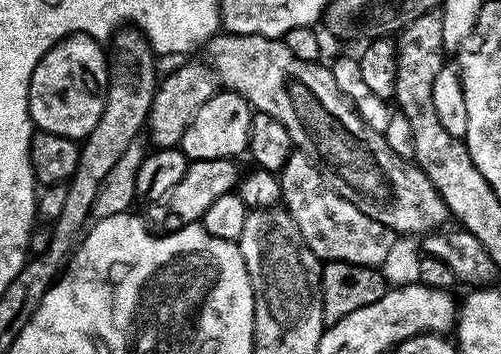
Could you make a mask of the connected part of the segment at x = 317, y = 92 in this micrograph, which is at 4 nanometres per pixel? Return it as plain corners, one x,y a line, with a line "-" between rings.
252,34
213,36
205,45
204,52
210,55
209,67
216,73
221,87
243,96
254,112
263,112
276,118
276,122
280,122
280,126
288,130
295,149
314,161
322,171
323,178
343,198
356,205
364,214
368,214
368,218
388,226
395,234
429,234
441,229
451,219
451,214
440,198
436,186
432,186
432,182
421,168
392,154
385,135
372,130
363,122
358,111
336,86
334,73
327,65
325,68
325,63
304,62
296,58
296,54
292,54
292,50
288,50
288,46
282,40

